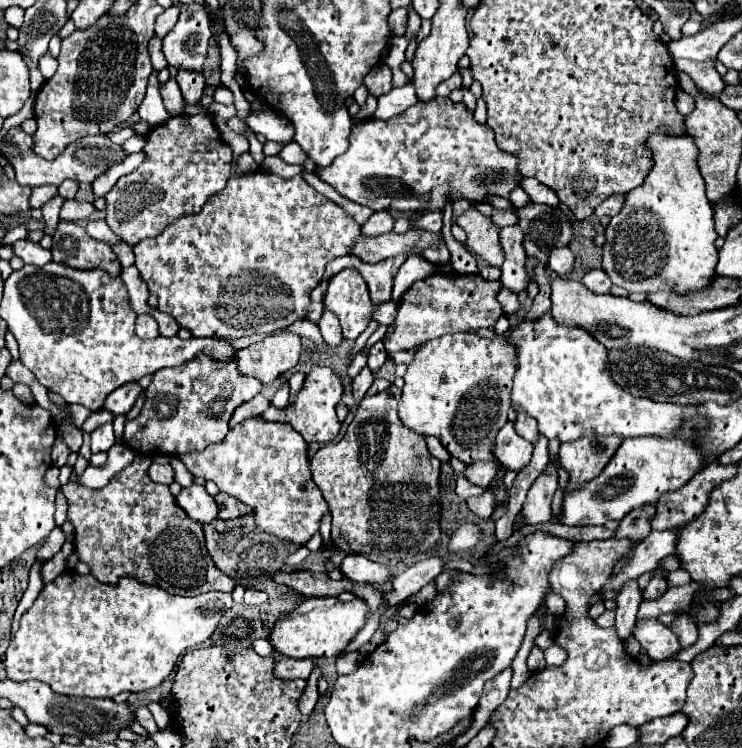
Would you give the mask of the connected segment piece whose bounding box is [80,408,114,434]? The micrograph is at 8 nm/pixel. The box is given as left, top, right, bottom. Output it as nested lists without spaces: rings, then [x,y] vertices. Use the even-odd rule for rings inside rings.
[[[100,410],[100,412],[92,412],[88,418],[86,418],[86,422],[82,424],[82,432],[92,432],[94,428],[98,428],[98,426],[102,426],[102,424],[106,424],[106,422],[112,422],[114,420],[114,416],[108,412],[108,410]]]

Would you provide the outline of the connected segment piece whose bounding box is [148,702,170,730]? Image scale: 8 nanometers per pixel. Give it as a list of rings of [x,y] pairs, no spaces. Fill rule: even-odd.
[[[150,703],[148,707],[152,712],[159,729],[165,730],[167,728],[168,722],[170,721],[169,713],[159,703]]]

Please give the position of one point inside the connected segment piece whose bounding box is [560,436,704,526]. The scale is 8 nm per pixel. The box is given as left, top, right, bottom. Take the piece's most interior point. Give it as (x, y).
(643, 469)

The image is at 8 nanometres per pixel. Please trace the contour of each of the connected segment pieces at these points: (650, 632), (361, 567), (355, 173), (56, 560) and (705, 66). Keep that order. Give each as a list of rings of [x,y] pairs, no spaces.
[[[644,618],[636,622],[634,638],[640,642],[642,650],[646,650],[646,654],[654,662],[668,660],[670,656],[680,652],[678,636],[656,618]]]
[[[348,554],[342,558],[340,564],[342,574],[352,582],[364,582],[364,584],[384,584],[392,580],[392,572],[386,564],[372,562],[366,556],[360,554]]]
[[[438,96],[436,100],[424,104],[416,102],[400,116],[390,120],[368,118],[364,122],[354,122],[348,136],[348,150],[338,156],[330,166],[316,166],[316,174],[322,182],[336,188],[346,200],[358,202],[372,210],[442,210],[452,198],[468,198],[470,204],[486,202],[488,194],[498,194],[508,198],[510,190],[520,184],[520,174],[516,174],[516,158],[512,154],[500,152],[494,142],[494,132],[488,126],[480,126],[472,114],[466,112],[464,104],[454,104],[450,98]]]
[[[66,542],[66,544],[62,546],[62,550],[60,550],[52,560],[48,560],[48,562],[42,566],[40,574],[42,574],[44,584],[52,582],[56,576],[60,576],[60,574],[64,572],[64,568],[66,568],[64,562],[66,562],[66,558],[68,558],[72,552],[74,552],[74,544],[72,544],[72,542]]]
[[[676,60],[676,68],[686,72],[694,84],[708,92],[708,94],[720,94],[724,90],[724,82],[720,80],[720,74],[714,68],[716,60],[706,60],[706,62],[692,62],[692,60]]]

